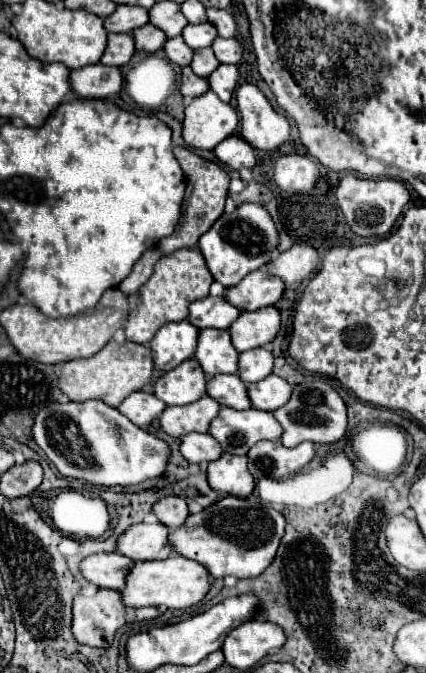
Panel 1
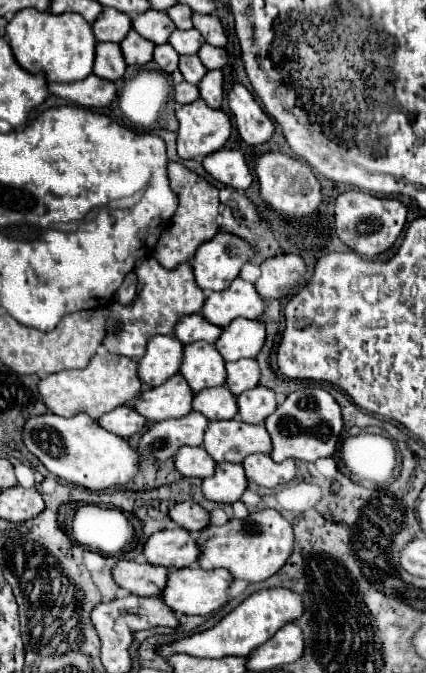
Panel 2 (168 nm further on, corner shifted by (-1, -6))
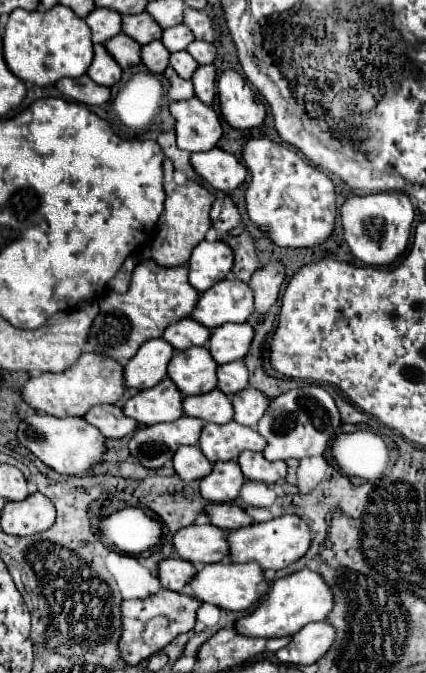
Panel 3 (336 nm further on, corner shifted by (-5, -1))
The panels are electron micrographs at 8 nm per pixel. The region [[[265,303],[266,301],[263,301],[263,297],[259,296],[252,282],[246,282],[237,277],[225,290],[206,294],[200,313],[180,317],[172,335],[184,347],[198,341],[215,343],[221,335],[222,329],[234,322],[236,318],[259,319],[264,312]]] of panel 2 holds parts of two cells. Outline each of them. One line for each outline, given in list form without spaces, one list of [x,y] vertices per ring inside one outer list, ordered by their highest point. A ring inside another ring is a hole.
[[[237,277],[225,290],[206,294],[200,314],[207,322],[223,329],[236,318],[259,319],[265,303],[252,282]]]
[[[197,313],[180,317],[172,335],[185,347],[198,341],[215,343],[221,332],[222,328],[212,325]]]

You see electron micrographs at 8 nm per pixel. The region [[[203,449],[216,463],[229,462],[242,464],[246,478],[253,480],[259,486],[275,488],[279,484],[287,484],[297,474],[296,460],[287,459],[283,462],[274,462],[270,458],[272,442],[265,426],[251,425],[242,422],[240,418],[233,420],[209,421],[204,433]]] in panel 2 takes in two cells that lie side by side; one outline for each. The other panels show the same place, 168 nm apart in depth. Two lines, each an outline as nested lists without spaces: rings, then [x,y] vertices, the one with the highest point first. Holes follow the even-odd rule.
[[[240,418],[209,421],[203,449],[216,463],[242,464],[250,454],[270,455],[272,442],[265,426],[251,425]]]
[[[250,454],[243,460],[246,478],[253,480],[259,486],[275,488],[279,484],[287,484],[297,474],[296,460],[287,459],[283,462],[274,462],[270,455]]]

